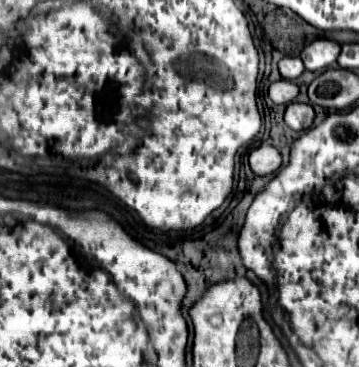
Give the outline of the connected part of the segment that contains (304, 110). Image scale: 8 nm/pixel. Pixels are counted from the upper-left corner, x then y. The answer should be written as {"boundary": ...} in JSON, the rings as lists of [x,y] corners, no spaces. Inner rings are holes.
{"boundary":[[[290,103],[284,113],[284,121],[294,131],[308,131],[314,121],[314,109],[304,103]]]}

